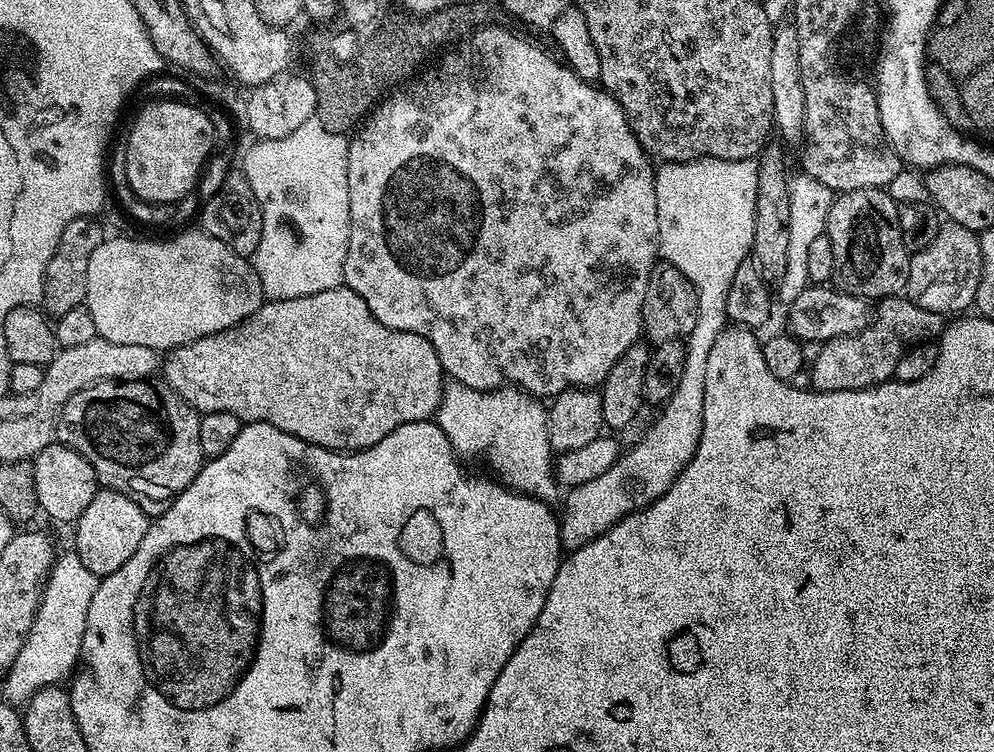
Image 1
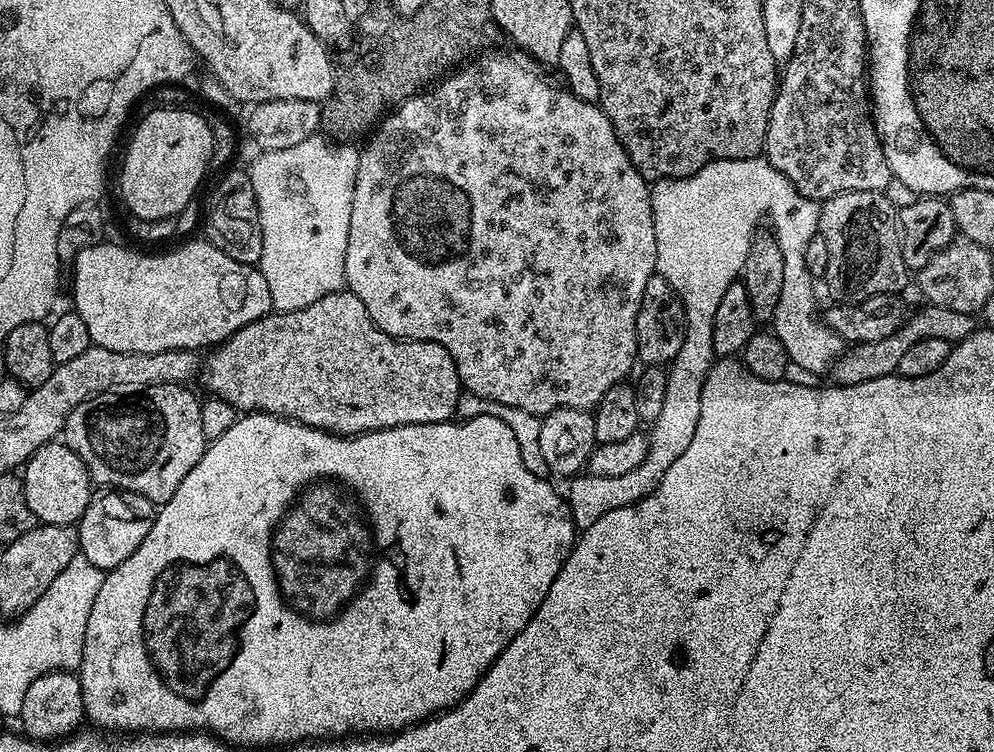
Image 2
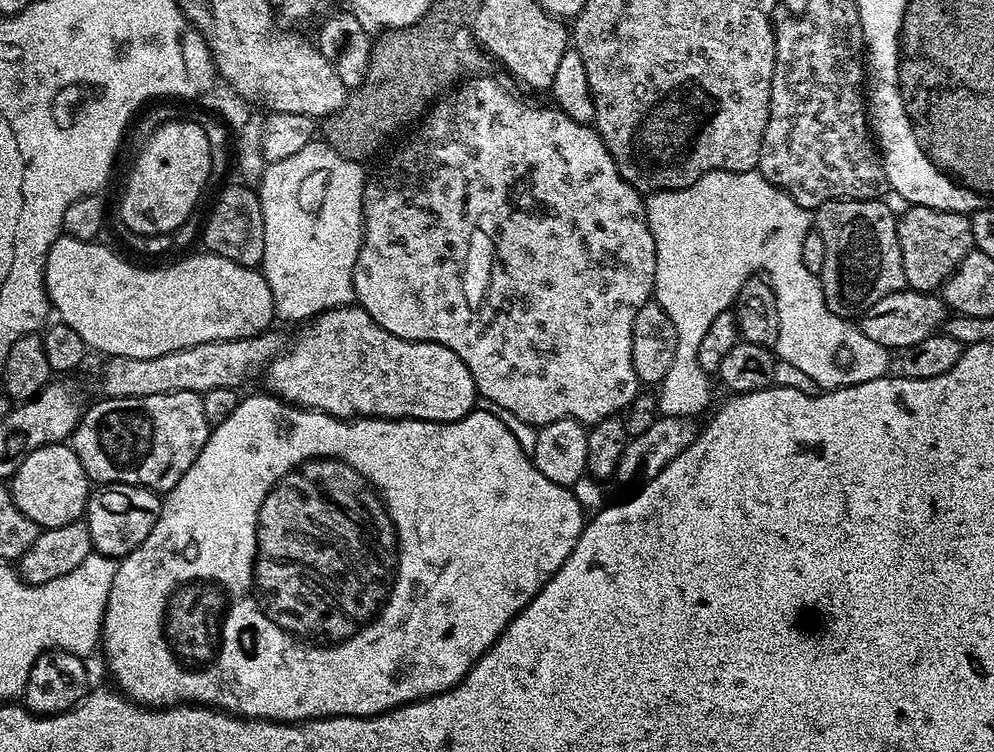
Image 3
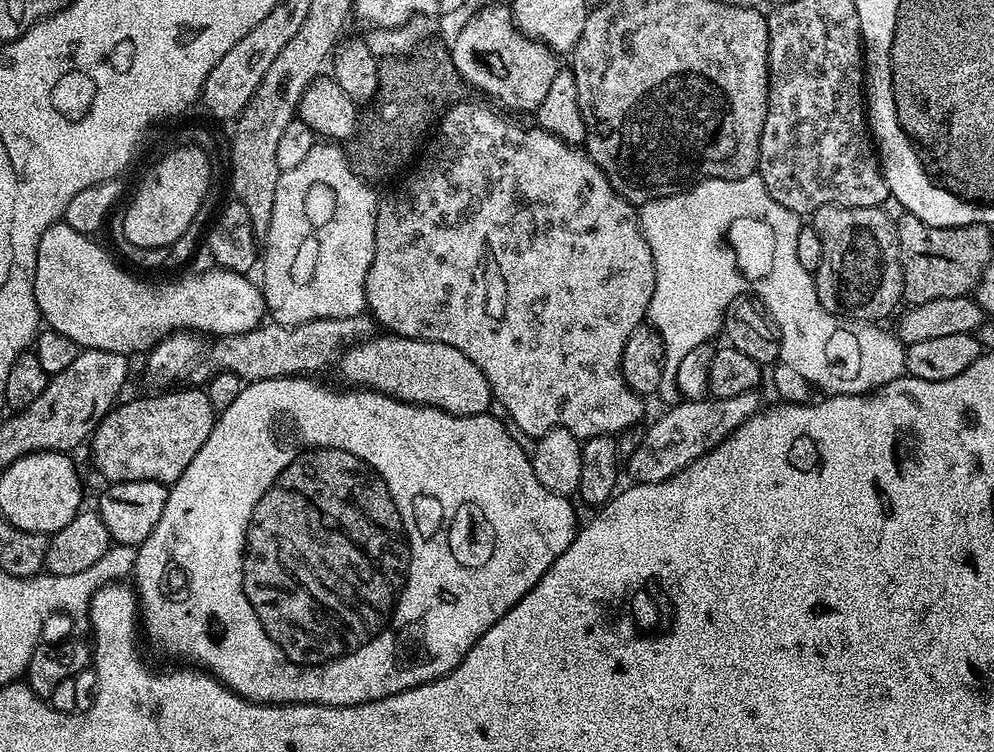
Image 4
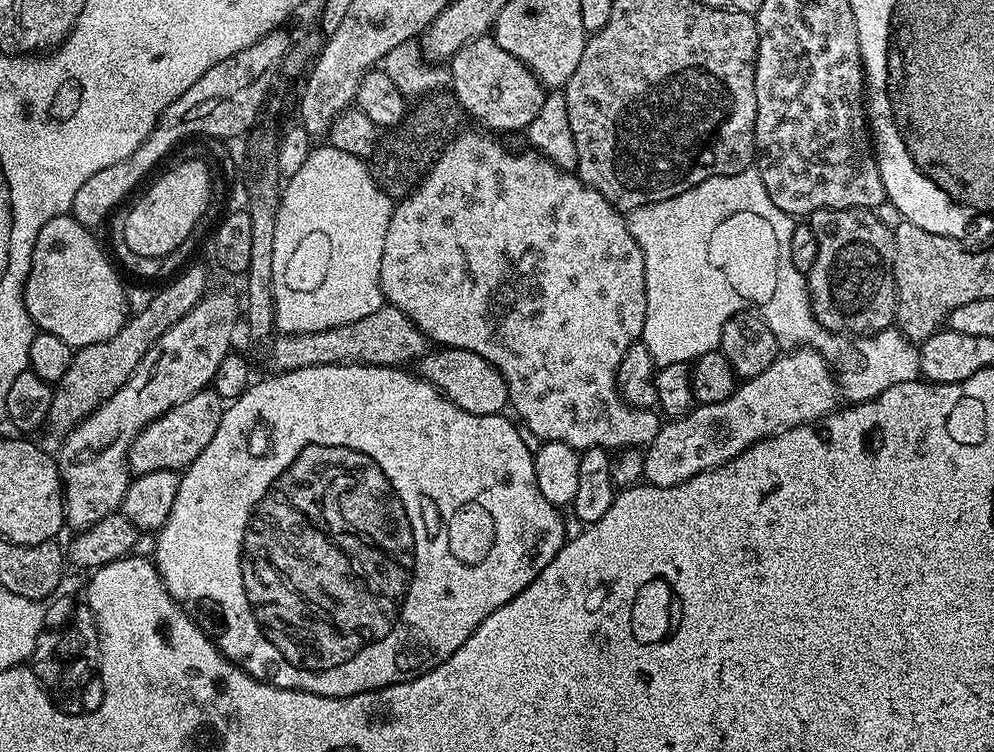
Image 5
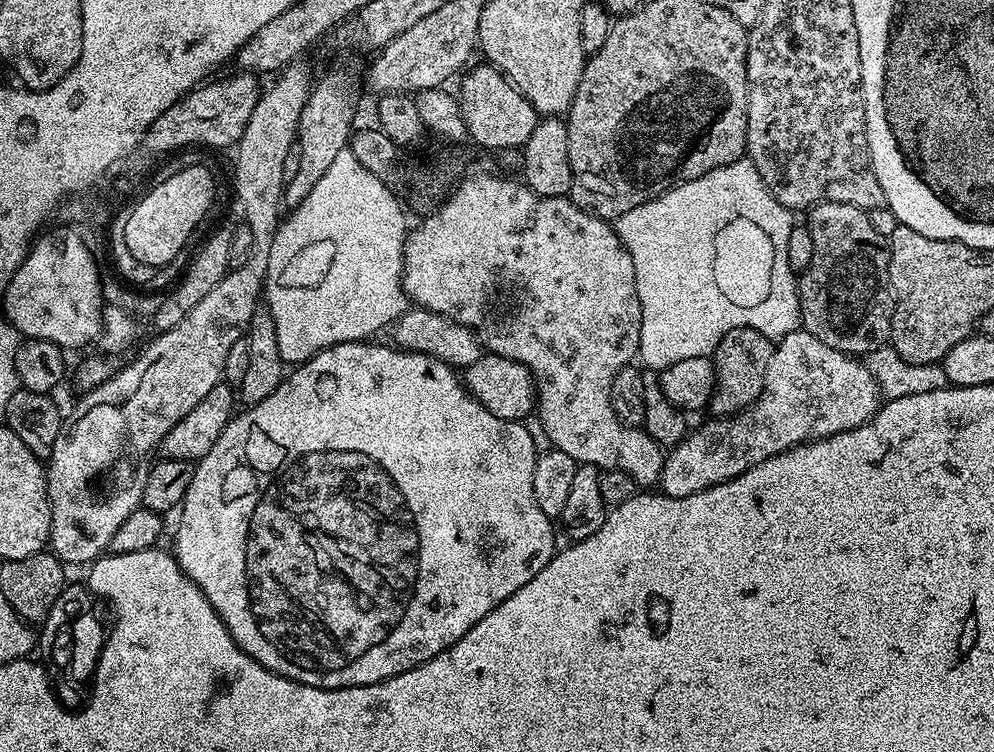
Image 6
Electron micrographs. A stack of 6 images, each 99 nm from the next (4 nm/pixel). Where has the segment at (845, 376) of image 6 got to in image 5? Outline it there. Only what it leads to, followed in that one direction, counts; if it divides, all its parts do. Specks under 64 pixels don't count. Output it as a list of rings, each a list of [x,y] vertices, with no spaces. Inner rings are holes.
[[[802,347],[777,355],[776,361],[766,366],[762,374],[747,377],[730,398],[717,404],[696,404],[686,415],[669,419],[661,426],[654,442],[647,445],[644,452],[644,480],[659,488],[673,488],[712,468],[721,468],[759,440],[782,434],[794,426],[821,420],[823,416],[837,411],[841,404],[842,389],[828,361],[822,358],[820,352],[814,348]]]

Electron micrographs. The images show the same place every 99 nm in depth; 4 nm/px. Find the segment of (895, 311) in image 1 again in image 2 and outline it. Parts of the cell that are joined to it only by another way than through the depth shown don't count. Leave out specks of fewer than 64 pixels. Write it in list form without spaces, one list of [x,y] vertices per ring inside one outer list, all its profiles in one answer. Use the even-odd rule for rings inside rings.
[[[935,306],[923,307],[918,309],[913,316],[911,313],[905,319],[904,325],[894,334],[890,334],[890,338],[882,338],[882,342],[870,342],[849,347],[836,367],[832,369],[831,379],[836,379],[833,381],[837,385],[842,385],[870,382],[874,378],[893,375],[896,372],[898,361],[902,359],[902,354],[906,354],[906,350],[910,350],[914,342],[922,342],[926,338],[942,338],[947,344],[954,345],[959,340],[967,338],[978,327],[977,317],[971,312],[946,310]]]

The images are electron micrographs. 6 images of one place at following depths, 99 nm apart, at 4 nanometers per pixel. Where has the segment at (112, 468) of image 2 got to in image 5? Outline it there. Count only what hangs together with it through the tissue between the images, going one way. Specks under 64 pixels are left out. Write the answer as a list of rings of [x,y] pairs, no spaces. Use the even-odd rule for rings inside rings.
[[[210,386],[204,388],[194,398],[186,398],[182,406],[174,406],[166,410],[157,420],[151,420],[134,438],[128,451],[128,467],[133,473],[153,472],[154,470],[170,470],[180,472],[188,468],[206,450],[210,438],[218,430],[218,422],[222,422],[222,414],[226,401]]]

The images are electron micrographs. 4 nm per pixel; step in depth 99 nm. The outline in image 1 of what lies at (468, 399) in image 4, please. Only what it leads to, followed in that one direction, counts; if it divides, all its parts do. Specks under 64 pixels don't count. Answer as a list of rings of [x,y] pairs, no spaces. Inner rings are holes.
[[[346,286],[334,290],[322,290],[322,294],[310,294],[306,298],[268,300],[261,304],[258,310],[254,310],[250,318],[230,326],[225,332],[215,332],[171,349],[162,360],[163,376],[163,383],[173,392],[177,392],[191,408],[196,409],[197,413],[229,412],[242,422],[259,422],[278,426],[278,430],[286,434],[294,434],[294,438],[302,438],[311,444],[329,448],[331,452],[361,452],[364,448],[374,446],[374,442],[382,442],[382,438],[398,430],[398,426],[406,426],[410,422],[419,420],[432,420],[440,409],[446,387],[444,367],[442,362],[438,362],[438,354],[434,346],[430,346],[430,342],[426,342],[426,338],[418,334],[382,326],[382,322],[378,322],[378,318],[370,314],[370,306],[366,306],[366,302],[362,302],[362,298],[358,298],[358,294],[354,294],[354,290]]]

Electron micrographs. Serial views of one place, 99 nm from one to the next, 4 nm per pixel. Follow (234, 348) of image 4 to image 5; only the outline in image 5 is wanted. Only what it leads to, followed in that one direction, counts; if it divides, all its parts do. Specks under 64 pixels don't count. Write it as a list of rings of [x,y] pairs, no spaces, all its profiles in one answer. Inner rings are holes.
[[[391,306],[374,310],[358,322],[350,322],[334,330],[322,330],[314,334],[297,336],[277,335],[271,341],[272,364],[276,372],[289,372],[306,366],[326,366],[327,364],[387,364],[389,366],[408,366],[427,356],[430,341],[406,314]]]

